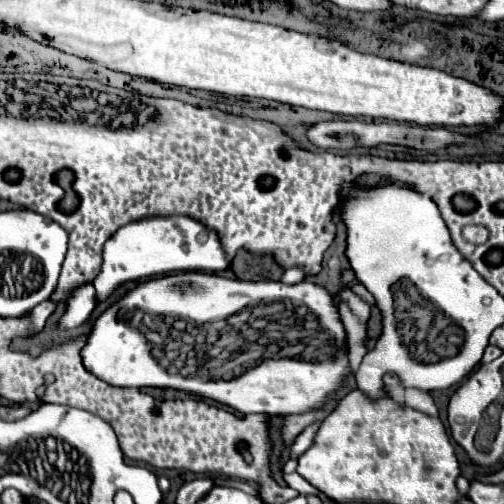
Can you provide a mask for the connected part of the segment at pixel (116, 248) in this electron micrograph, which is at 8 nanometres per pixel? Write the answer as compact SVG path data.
M168 216L168 218L146 218L140 222L126 224L104 244L104 264L102 272L94 280L96 300L108 300L122 284L134 280L148 280L156 276L166 276L172 272L222 272L230 266L222 244L210 228L188 218L188 216Z

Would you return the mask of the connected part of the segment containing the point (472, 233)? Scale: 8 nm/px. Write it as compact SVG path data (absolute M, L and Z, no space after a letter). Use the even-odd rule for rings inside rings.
M472 224L472 226L464 226L464 228L462 228L462 236L464 236L468 242L472 242L472 244L482 244L482 242L488 240L490 232L488 232L486 226L476 226L476 224Z

